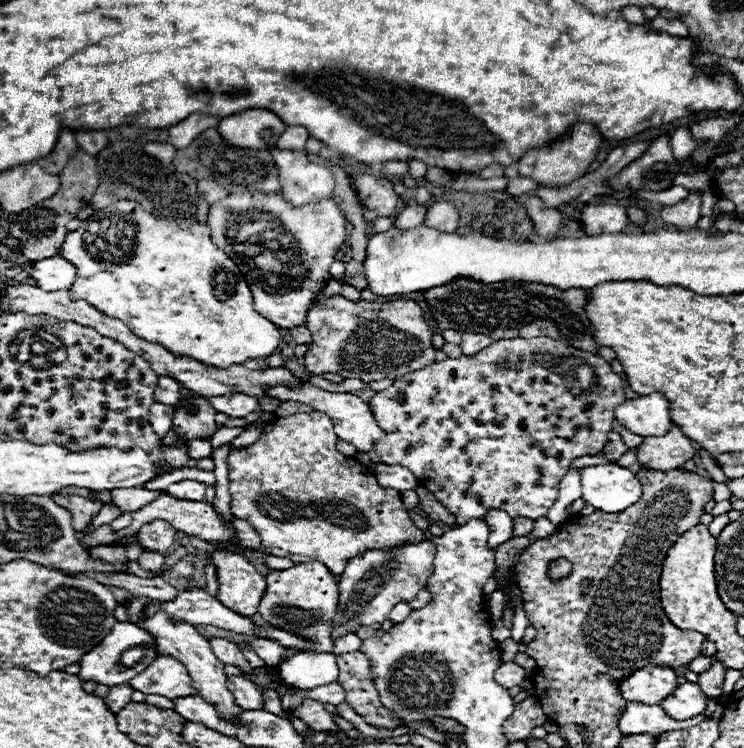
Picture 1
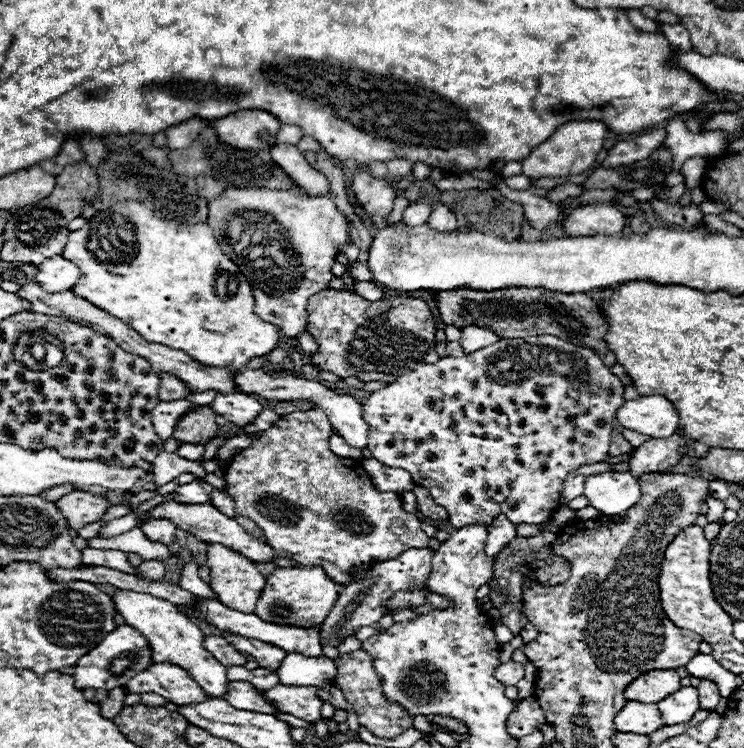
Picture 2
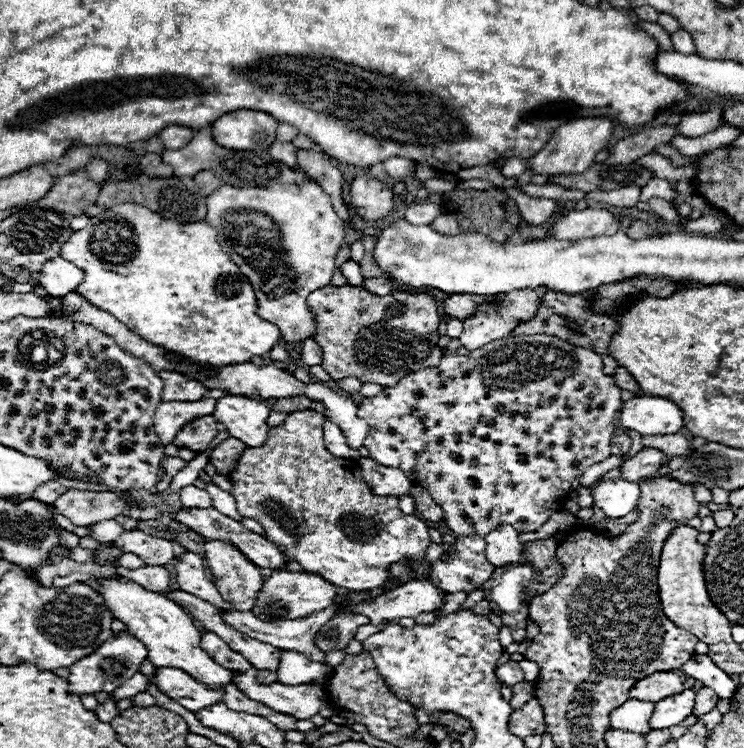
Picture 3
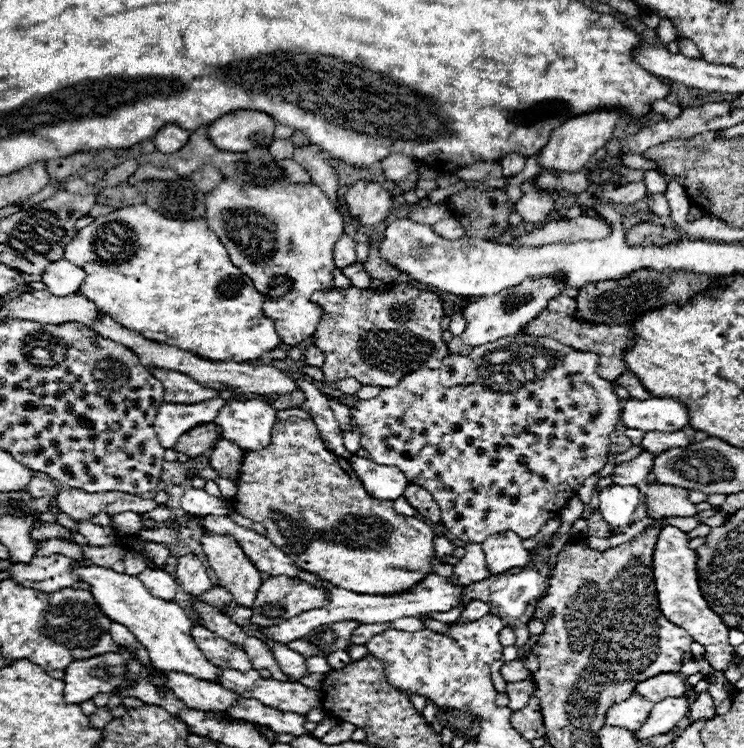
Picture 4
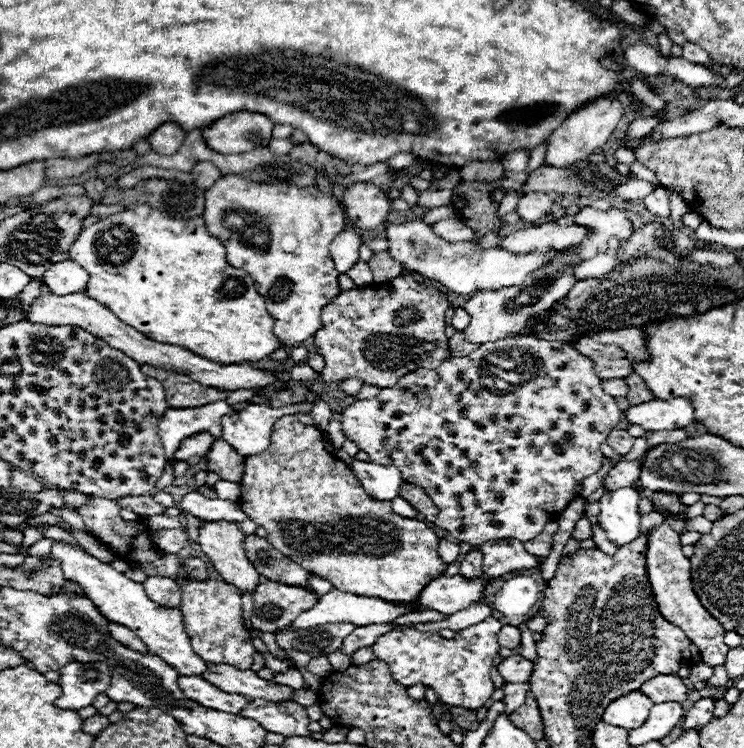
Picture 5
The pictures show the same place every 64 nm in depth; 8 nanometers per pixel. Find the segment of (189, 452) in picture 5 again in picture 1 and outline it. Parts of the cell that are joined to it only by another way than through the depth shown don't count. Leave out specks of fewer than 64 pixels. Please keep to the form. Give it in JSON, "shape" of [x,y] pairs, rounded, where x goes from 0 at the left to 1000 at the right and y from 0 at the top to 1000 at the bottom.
{"shape":[[[245,532],[234,553],[234,578],[253,588],[282,586],[293,575],[288,556],[290,548],[277,532]]]}

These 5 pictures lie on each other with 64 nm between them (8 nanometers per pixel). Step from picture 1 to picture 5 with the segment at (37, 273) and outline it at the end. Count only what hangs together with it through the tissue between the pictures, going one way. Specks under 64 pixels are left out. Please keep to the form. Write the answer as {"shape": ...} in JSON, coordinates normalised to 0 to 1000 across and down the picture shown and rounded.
{"shape":[[[75,350],[59,364],[59,380],[67,385],[70,393],[75,396],[89,396],[99,390],[113,390],[118,382],[118,364],[105,356],[102,350]]]}

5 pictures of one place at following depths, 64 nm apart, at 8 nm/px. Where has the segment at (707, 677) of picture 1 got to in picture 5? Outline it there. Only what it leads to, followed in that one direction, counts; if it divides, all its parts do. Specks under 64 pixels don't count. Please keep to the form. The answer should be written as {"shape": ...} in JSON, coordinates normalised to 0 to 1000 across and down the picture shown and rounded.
{"shape":[[[944,933],[938,939],[933,939],[933,944],[922,952],[919,963],[917,963],[917,976],[925,979],[925,976],[944,976],[957,960],[960,949],[960,939],[954,933]]]}

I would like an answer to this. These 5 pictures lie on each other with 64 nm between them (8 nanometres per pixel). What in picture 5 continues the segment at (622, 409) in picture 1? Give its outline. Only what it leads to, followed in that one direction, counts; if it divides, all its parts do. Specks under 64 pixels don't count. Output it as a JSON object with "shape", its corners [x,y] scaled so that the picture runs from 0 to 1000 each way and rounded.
{"shape":[[[882,532],[876,537],[847,543],[841,559],[847,567],[858,567],[866,575],[909,575],[933,567],[933,543],[922,532]]]}

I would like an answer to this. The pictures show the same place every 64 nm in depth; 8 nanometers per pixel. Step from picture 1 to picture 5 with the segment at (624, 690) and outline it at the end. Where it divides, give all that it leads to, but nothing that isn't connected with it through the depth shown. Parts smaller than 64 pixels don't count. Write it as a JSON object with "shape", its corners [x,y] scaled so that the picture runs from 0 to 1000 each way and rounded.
{"shape":[[[887,901],[860,917],[871,933],[876,933],[882,941],[887,939],[919,939],[925,930],[922,914],[906,904],[906,901]]]}

